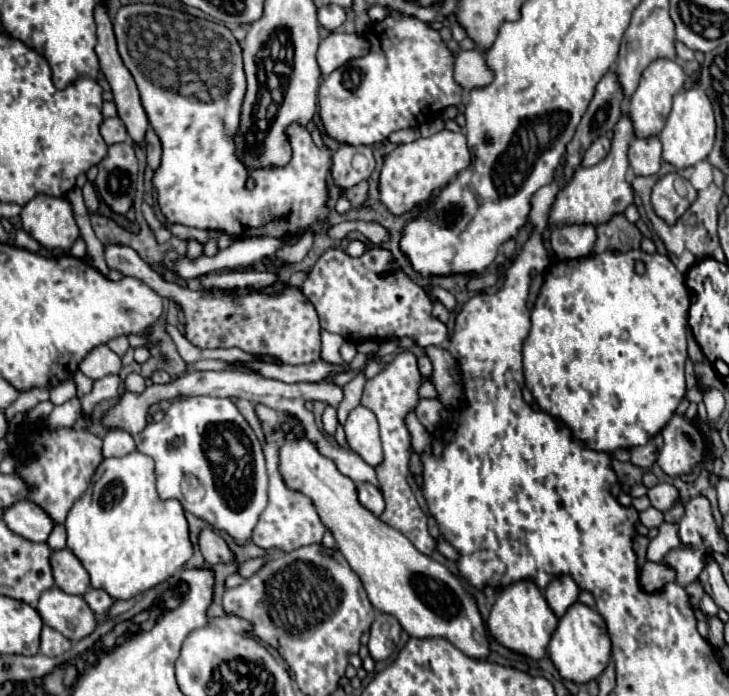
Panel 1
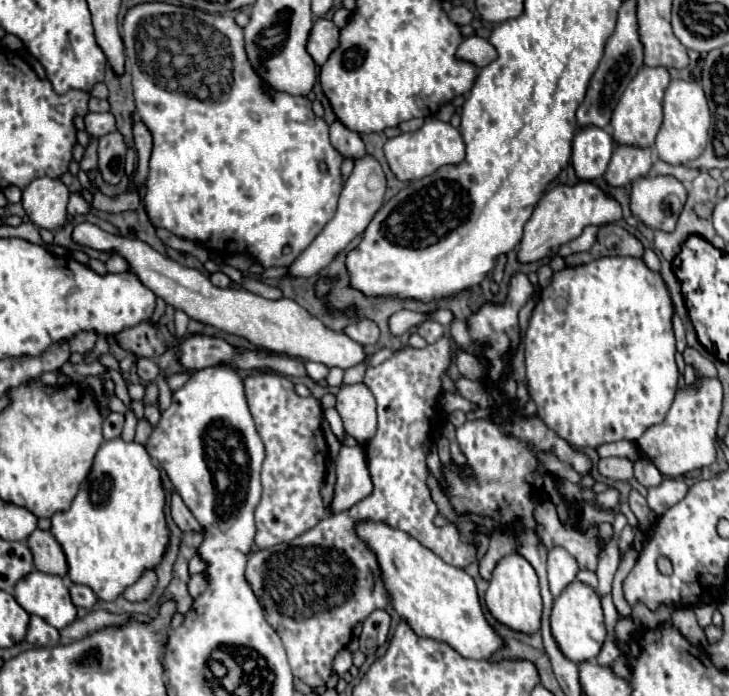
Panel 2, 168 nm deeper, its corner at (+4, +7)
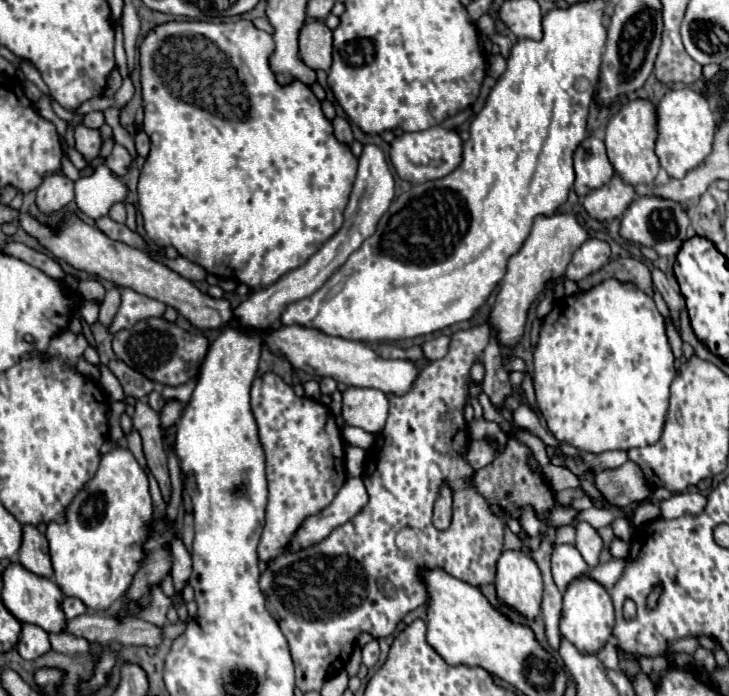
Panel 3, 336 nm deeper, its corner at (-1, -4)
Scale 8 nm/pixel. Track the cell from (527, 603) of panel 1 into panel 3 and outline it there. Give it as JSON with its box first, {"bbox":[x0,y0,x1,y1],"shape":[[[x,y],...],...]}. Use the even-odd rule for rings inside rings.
{"bbox":[496,550,542,620],"shape":[[[508,550],[498,560],[496,572],[496,596],[498,600],[534,620],[540,614],[542,604],[542,576],[532,558],[522,550]]]}

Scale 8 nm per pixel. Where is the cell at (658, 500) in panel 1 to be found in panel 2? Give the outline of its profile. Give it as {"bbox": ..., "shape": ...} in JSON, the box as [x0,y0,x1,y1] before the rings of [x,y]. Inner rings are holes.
{"bbox":[647,477,689,515],"shape":[[[665,477],[665,479],[661,481],[661,485],[649,489],[647,503],[649,503],[649,507],[651,507],[657,515],[661,515],[661,513],[665,513],[669,507],[677,505],[677,503],[687,495],[687,491],[689,491],[689,487],[687,487],[685,481]]]}

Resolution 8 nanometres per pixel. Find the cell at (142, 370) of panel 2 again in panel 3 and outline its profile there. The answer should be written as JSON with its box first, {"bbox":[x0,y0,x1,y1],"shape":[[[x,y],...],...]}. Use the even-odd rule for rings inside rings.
{"bbox":[108,360,154,400],"shape":[[[112,360],[112,362],[108,364],[108,368],[110,368],[112,374],[120,380],[120,384],[122,384],[122,388],[124,388],[124,394],[130,396],[130,398],[140,400],[140,398],[148,396],[148,394],[152,392],[152,388],[154,388],[154,382],[152,382],[152,380],[148,380],[144,374],[132,370],[132,368],[130,368],[128,364],[124,364],[122,360]]]}

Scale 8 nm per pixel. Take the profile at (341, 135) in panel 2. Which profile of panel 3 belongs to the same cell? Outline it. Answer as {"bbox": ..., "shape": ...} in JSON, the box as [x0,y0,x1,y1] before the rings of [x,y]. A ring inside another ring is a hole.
{"bbox":[332,118,354,146],"shape":[[[334,118],[332,126],[334,126],[334,136],[338,138],[338,142],[348,144],[348,146],[354,142],[354,138],[352,138],[352,130],[350,130],[350,124],[348,124],[344,118]]]}

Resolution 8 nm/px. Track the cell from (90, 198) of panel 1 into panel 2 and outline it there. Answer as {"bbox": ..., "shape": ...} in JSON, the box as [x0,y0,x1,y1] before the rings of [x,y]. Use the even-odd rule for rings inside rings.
{"bbox":[81,137,97,171],"shape":[[[91,137],[85,153],[83,153],[83,159],[81,159],[81,169],[83,171],[89,171],[89,169],[97,169],[97,139]]]}

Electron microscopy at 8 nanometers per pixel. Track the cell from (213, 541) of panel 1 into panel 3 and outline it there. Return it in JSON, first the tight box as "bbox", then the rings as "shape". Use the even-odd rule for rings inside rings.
{"bbox":[132,400,172,504],"shape":[[[138,400],[136,402],[136,414],[132,416],[132,424],[142,436],[144,456],[148,460],[148,468],[154,474],[154,478],[158,480],[164,500],[170,504],[172,486],[170,486],[170,474],[168,474],[168,464],[166,464],[164,432],[160,426],[160,416],[146,402]]]}

